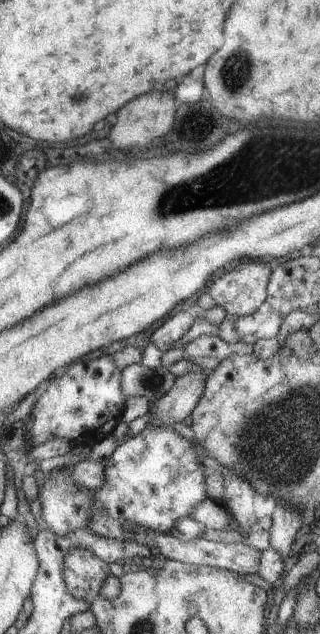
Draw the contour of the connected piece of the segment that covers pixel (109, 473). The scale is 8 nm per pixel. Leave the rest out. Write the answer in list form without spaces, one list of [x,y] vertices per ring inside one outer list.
[[[148,425],[103,462],[104,483],[100,489],[92,489],[92,513],[86,527],[94,535],[118,541],[129,541],[128,537],[142,529],[170,535],[180,519],[192,517],[196,505],[211,499],[204,481],[209,470],[177,429]]]

